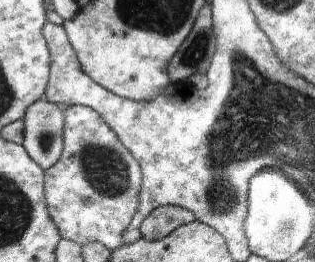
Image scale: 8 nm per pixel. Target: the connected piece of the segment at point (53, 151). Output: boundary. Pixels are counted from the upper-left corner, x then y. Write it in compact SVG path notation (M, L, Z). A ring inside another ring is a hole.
M42 98L28 108L22 122L26 152L43 170L54 167L64 154L65 113Z

